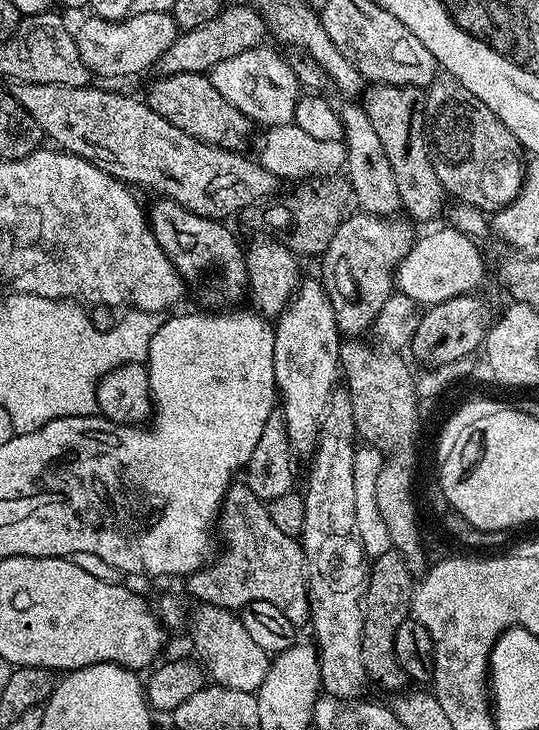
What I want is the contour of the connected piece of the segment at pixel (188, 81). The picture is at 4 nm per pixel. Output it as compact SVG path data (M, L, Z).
M179 72L156 78L148 88L146 103L162 114L170 126L178 126L178 130L186 130L186 134L219 148L243 149L243 144L251 138L254 129L254 121L242 114L238 106L230 106L230 102L214 90L211 79L203 72Z

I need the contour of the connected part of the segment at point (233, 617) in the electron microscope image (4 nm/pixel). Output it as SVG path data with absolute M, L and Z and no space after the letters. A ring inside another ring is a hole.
M213 604L195 605L196 609L191 609L190 619L186 624L186 632L192 635L192 644L196 647L195 655L204 666L204 671L210 677L213 685L229 688L230 690L242 690L243 692L251 692L255 694L268 673L270 663L270 654L266 650L262 650L262 646L258 646L258 642L254 642L254 638L250 638L250 634L246 634L246 626L242 626L239 615L235 611L227 608L219 608Z

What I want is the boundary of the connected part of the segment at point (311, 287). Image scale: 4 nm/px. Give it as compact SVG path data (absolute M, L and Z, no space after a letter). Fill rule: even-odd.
M305 277L301 281L291 303L287 305L282 315L277 317L274 334L274 376L280 397L280 410L284 413L286 422L287 437L290 438L294 452L308 454L316 447L316 440L320 435L320 424L328 411L328 403L337 387L336 380L339 381L341 371L342 333L334 318L329 296L324 290L323 283L317 277Z

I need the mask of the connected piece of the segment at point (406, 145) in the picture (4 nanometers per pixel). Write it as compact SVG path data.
M379 82L365 87L362 93L366 114L382 142L382 150L386 150L386 158L390 158L394 182L398 182L401 209L416 222L438 219L444 212L446 199L442 182L432 165L432 153L424 122L425 95L423 88Z

